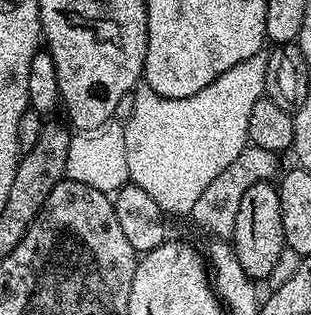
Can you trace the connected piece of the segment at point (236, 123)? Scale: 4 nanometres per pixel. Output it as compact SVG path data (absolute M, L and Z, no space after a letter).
M264 53L246 57L246 61L234 65L234 69L226 69L222 77L210 81L210 85L194 93L194 97L167 99L154 93L154 89L150 89L147 85L135 88L131 96L132 116L124 123L128 178L136 186L146 189L146 193L150 193L154 201L158 201L165 216L191 216L198 197L206 190L206 185L209 185L218 173L224 172L233 164L244 148L249 146L250 108L254 105L254 101L265 98L267 60L268 56Z

